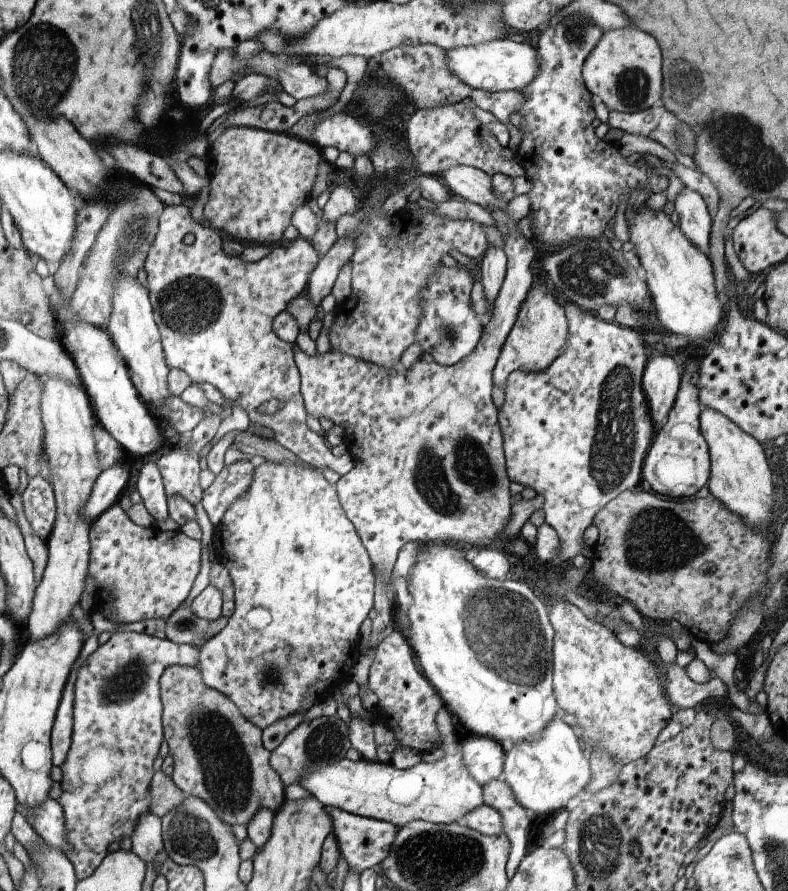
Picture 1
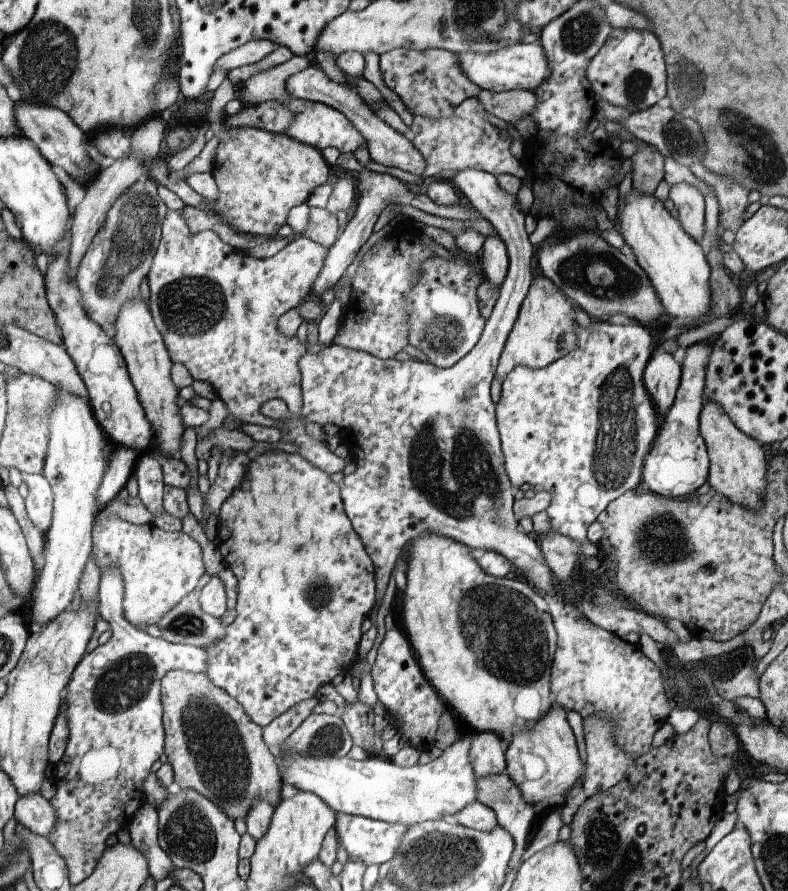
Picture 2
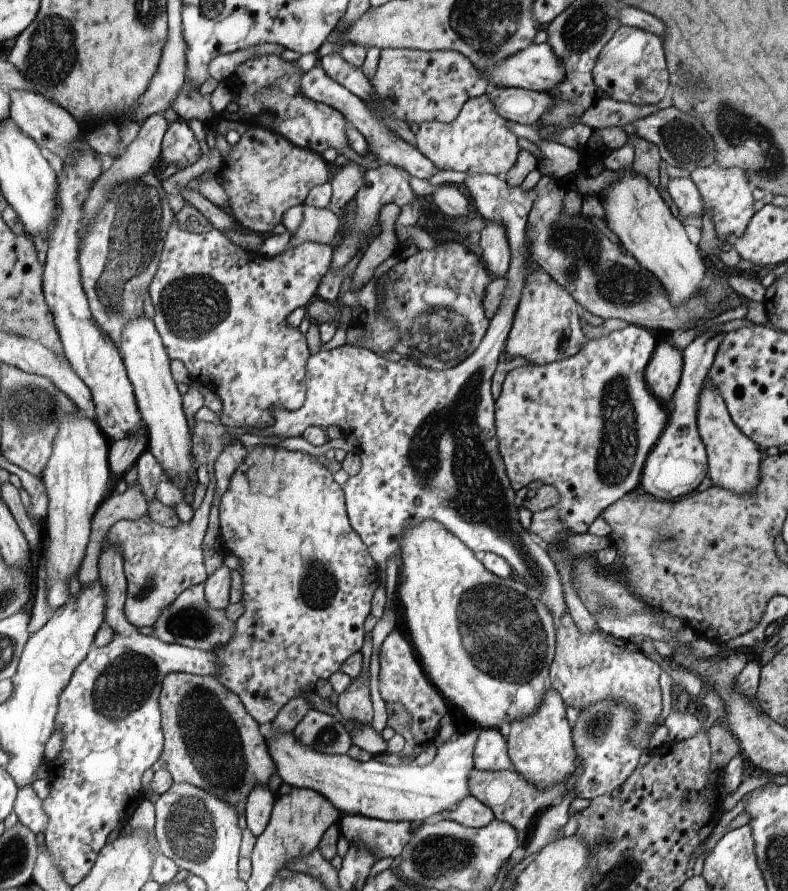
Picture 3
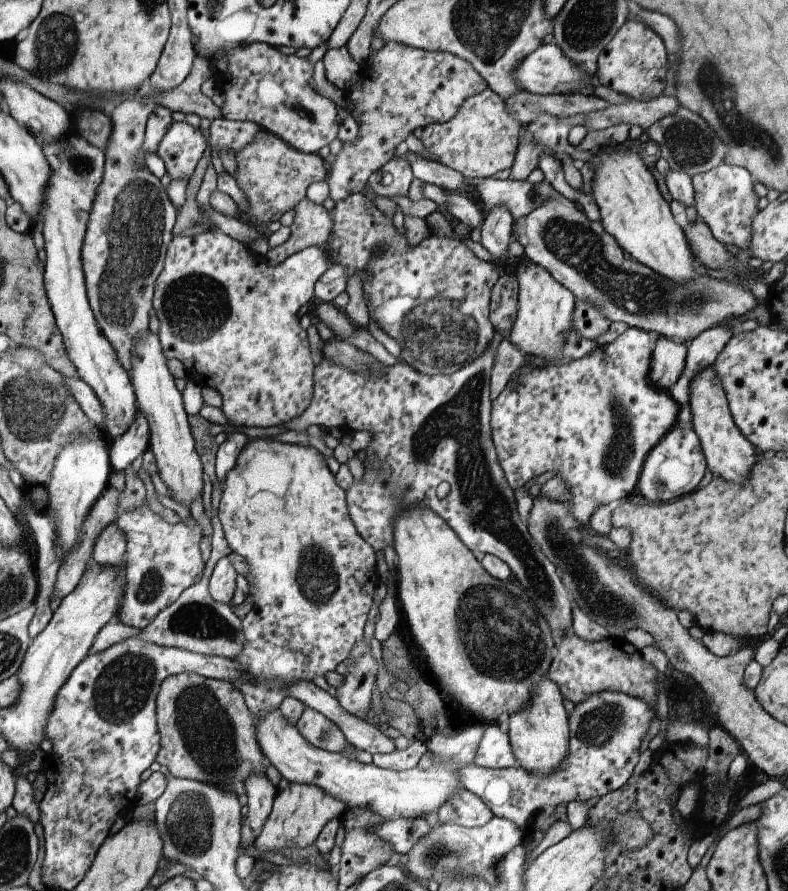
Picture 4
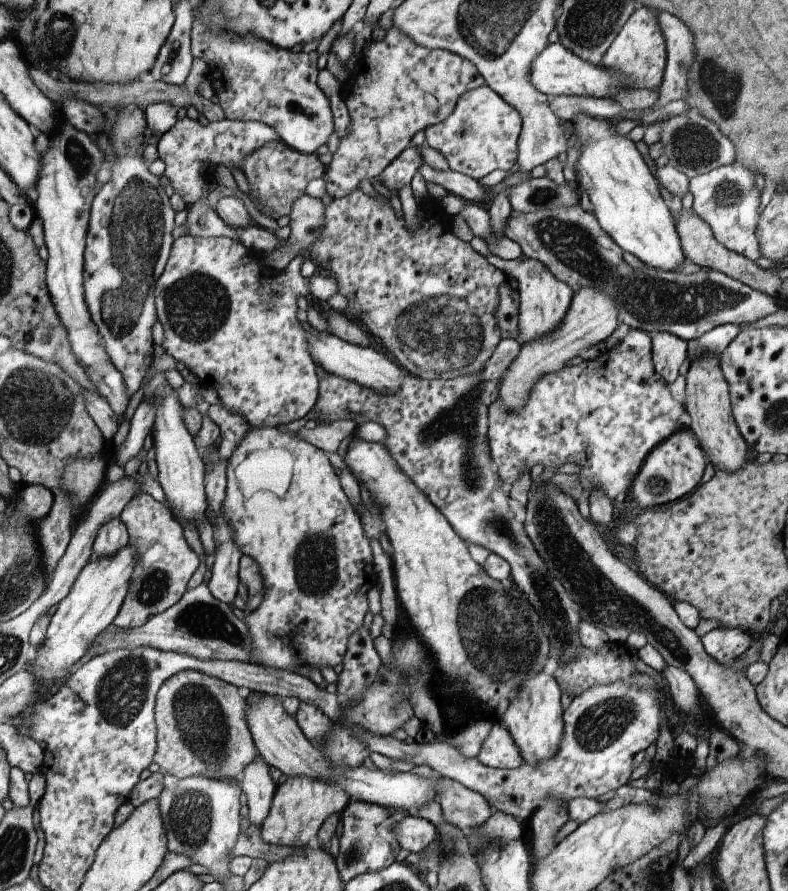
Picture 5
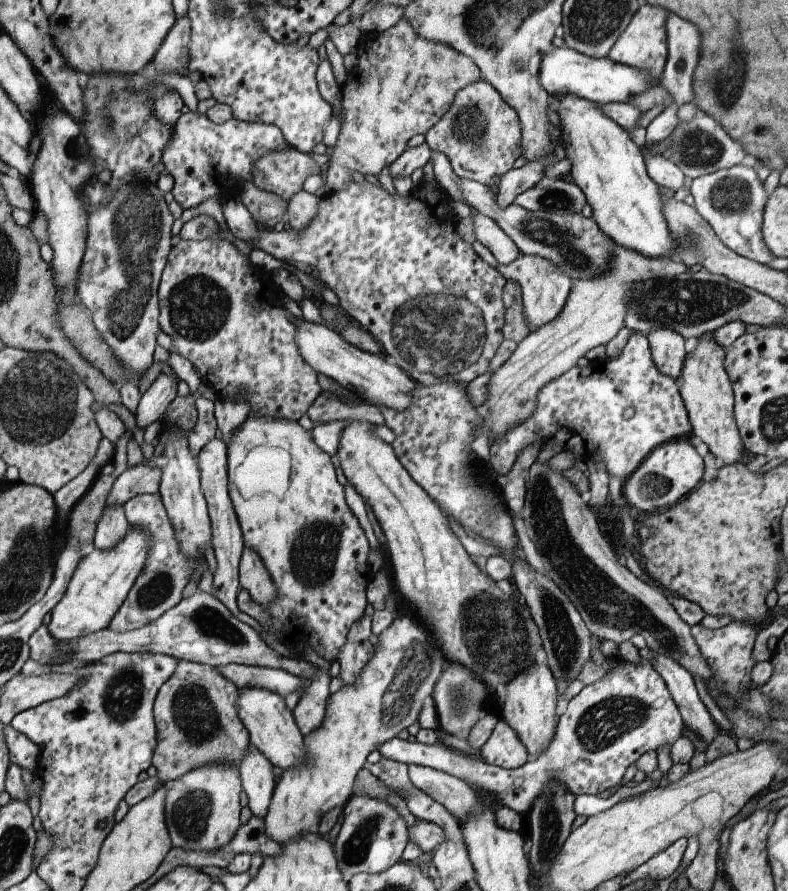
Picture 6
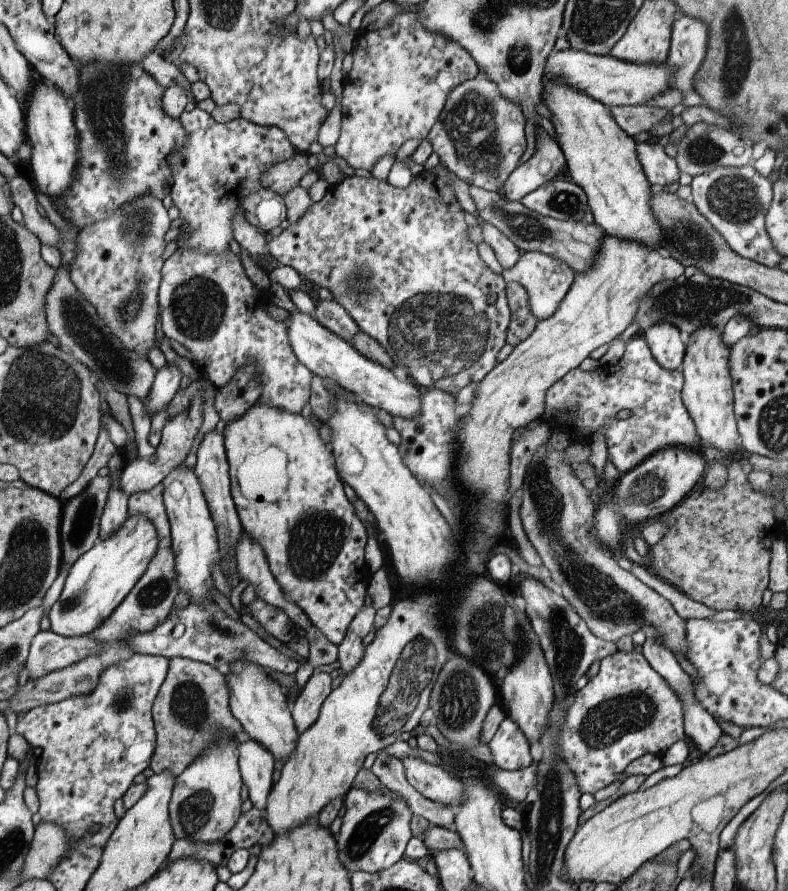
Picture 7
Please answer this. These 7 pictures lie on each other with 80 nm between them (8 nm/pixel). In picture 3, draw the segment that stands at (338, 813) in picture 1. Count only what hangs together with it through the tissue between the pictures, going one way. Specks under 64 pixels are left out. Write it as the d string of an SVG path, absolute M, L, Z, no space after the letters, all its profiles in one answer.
M342 814L340 818L340 834L349 844L370 847L378 858L401 856L414 829L415 824L406 821L383 821L358 814Z

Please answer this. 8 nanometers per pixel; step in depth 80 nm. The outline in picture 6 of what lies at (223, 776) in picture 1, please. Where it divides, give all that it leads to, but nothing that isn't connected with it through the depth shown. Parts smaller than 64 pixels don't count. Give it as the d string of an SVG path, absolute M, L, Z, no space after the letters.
M186 659L178 660L176 672L160 688L156 706L153 707L157 723L157 752L153 763L160 782L180 779L188 771L205 764L234 763L238 766L251 744L249 731L237 709L238 698L240 698L240 690L237 685L227 679L217 667Z

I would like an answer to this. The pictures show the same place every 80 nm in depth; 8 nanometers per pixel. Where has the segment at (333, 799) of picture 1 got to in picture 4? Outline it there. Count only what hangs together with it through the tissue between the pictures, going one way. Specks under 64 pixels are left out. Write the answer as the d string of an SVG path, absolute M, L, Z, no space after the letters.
M280 708L256 718L257 741L266 762L275 766L288 784L318 785L344 801L347 810L369 808L384 820L400 817L425 818L438 810L458 789L462 789L457 772L462 765L474 763L481 738L487 728L488 725L482 721L467 720L466 728L455 730L451 736L437 732L429 742L434 754L430 770L422 771L414 767L395 771L379 768L373 763L364 764L350 760L340 753L329 753L314 746L306 740L297 725L287 721Z

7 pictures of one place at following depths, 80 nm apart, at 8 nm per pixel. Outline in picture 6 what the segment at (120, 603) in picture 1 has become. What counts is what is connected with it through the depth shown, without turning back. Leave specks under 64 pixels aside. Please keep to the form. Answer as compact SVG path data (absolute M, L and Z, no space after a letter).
M159 491L154 494L136 495L127 500L123 507L130 526L138 527L151 536L151 550L145 568L134 583L128 598L109 622L108 628L117 633L145 627L174 608L180 602L182 590L188 584L188 576L191 576L191 570L194 568L193 559L188 559L181 553L176 529L173 528Z

